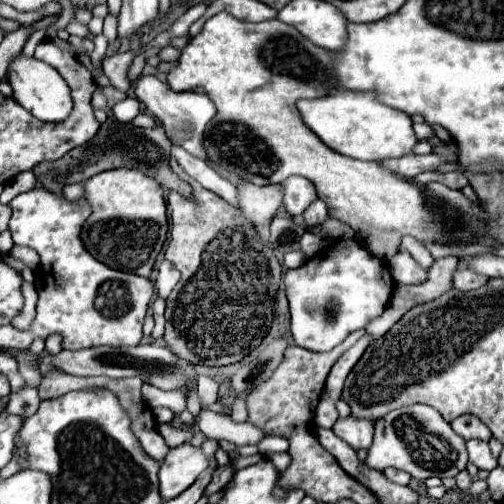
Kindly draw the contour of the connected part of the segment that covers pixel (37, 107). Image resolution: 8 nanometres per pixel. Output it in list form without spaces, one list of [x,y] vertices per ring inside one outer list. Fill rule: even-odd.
[[[19,55],[19,59],[15,59],[15,63],[11,63],[9,71],[11,71],[9,83],[13,87],[13,99],[21,107],[25,107],[31,115],[35,115],[37,119],[47,121],[47,123],[59,123],[71,115],[71,111],[73,111],[71,89],[51,65],[35,59],[35,57]]]

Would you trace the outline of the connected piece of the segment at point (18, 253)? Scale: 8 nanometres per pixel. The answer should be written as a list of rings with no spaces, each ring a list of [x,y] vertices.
[[[15,245],[15,247],[11,249],[11,253],[13,253],[17,259],[21,259],[29,269],[37,269],[37,267],[39,267],[39,255],[37,255],[37,251]]]

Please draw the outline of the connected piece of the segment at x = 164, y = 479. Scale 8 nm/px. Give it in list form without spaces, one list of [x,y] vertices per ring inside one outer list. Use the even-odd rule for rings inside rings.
[[[183,443],[167,453],[159,471],[159,489],[165,501],[181,495],[187,487],[195,483],[201,471],[209,467],[209,457],[201,447]]]

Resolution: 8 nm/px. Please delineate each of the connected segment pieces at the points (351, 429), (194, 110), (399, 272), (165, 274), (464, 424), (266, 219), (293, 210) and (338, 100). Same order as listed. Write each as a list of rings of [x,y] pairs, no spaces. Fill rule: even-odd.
[[[349,415],[345,419],[337,419],[337,423],[333,425],[333,433],[341,437],[345,443],[349,443],[353,449],[369,449],[373,443],[373,427],[375,421],[357,419]]]
[[[145,73],[139,75],[139,79],[135,81],[135,95],[147,107],[147,111],[165,127],[165,133],[173,145],[183,147],[191,155],[205,159],[203,143],[201,143],[203,131],[209,119],[215,115],[215,105],[207,99],[207,95],[195,91],[175,93],[173,89],[169,89],[167,83],[159,81],[155,75],[145,75]]]
[[[399,249],[389,259],[389,267],[391,267],[391,275],[393,275],[395,283],[399,283],[399,285],[419,285],[419,283],[427,281],[427,271],[405,249]]]
[[[163,261],[159,265],[159,275],[157,275],[157,281],[155,281],[155,287],[157,287],[157,295],[167,299],[167,295],[173,291],[173,287],[179,283],[179,277],[181,273],[173,267],[171,261]]]
[[[463,415],[463,417],[455,419],[455,421],[451,423],[451,427],[453,427],[453,431],[455,431],[457,435],[461,435],[465,441],[469,441],[469,439],[489,441],[489,439],[491,439],[491,431],[489,431],[479,419],[475,419],[473,415]]]
[[[243,183],[239,187],[239,209],[253,225],[269,225],[279,205],[281,205],[279,185],[257,187],[253,183]]]
[[[303,177],[285,179],[281,191],[283,191],[283,205],[291,215],[301,215],[317,199],[313,183]]]
[[[335,91],[317,99],[299,99],[297,111],[303,123],[333,151],[361,159],[383,161],[389,157],[403,157],[411,153],[417,137],[411,127],[411,117],[403,111],[375,103],[373,95],[355,95],[351,91]]]

